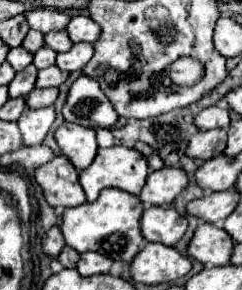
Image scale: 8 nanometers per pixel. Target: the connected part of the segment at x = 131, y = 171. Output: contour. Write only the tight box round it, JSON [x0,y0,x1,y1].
[79,145,149,203]

